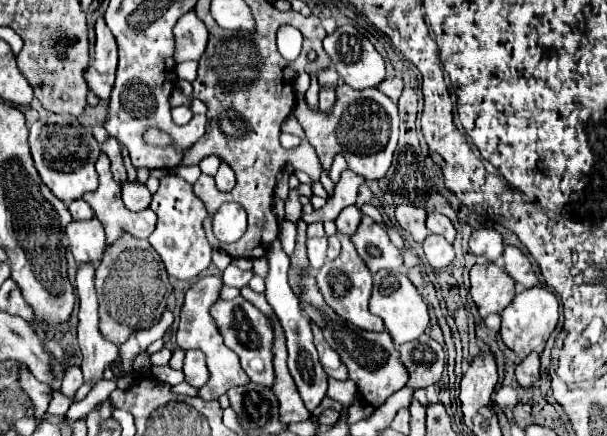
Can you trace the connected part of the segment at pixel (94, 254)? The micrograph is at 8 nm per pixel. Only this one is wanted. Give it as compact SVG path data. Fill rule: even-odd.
M98 219L72 221L66 229L66 235L78 265L96 263L102 259L102 253L106 249L106 237Z

